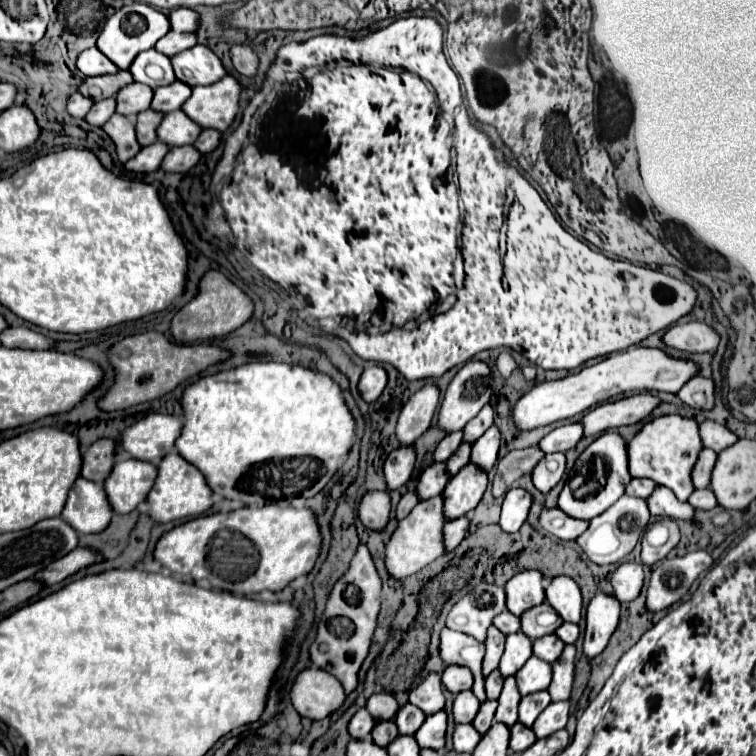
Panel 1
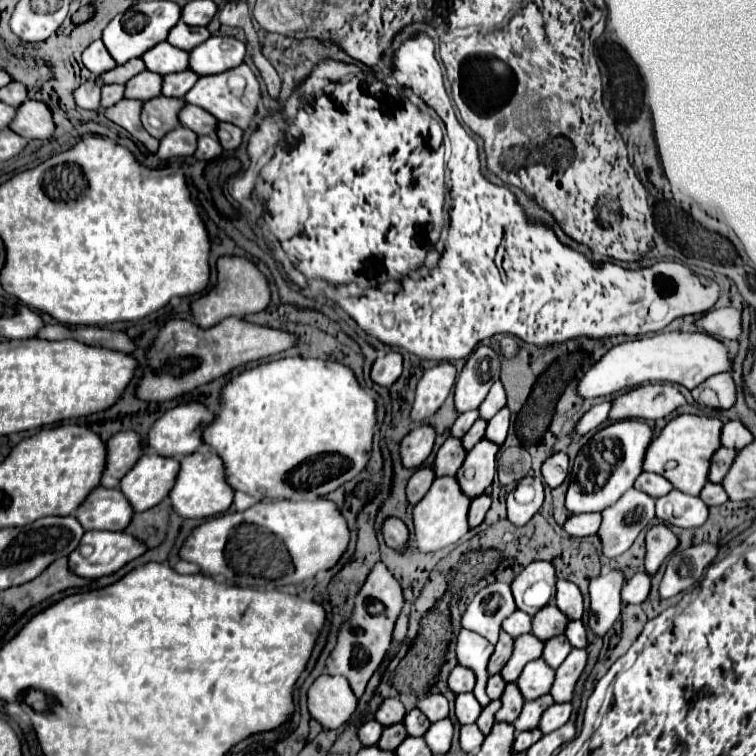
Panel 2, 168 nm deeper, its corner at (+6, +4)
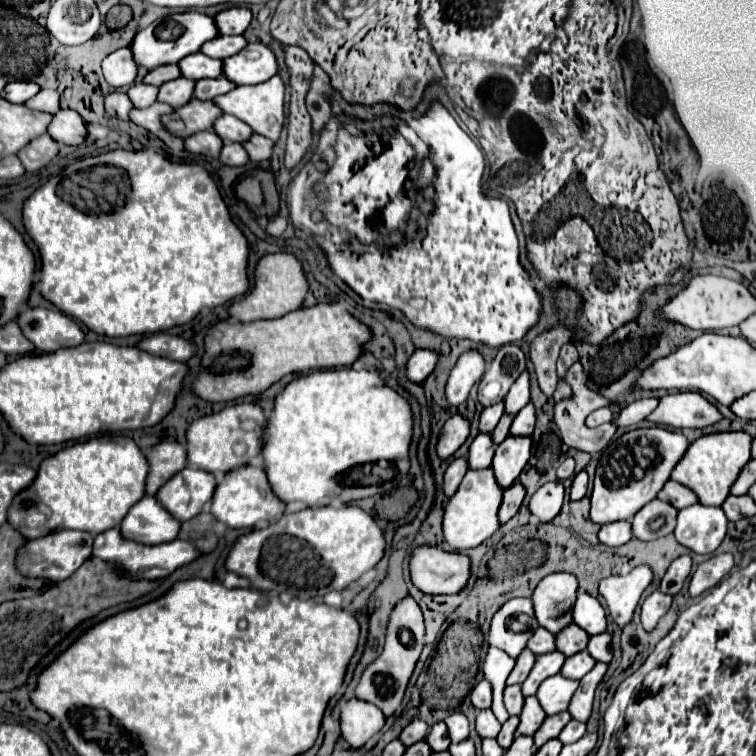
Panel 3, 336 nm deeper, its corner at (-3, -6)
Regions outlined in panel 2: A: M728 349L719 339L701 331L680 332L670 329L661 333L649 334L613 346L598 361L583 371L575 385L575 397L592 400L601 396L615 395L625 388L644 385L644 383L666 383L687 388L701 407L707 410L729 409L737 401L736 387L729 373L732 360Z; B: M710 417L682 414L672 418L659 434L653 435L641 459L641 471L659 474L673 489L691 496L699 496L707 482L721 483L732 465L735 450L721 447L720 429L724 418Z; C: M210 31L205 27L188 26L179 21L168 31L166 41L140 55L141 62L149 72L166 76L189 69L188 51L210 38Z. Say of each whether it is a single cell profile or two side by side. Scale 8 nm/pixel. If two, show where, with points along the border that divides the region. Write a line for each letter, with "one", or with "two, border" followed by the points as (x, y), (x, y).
A: two, border (728, 372), (722, 371), (709, 375), (691, 391)
B: two, border (721, 447), (718, 447), (711, 456), (707, 469), (707, 481)
C: two, border (164, 41), (176, 47), (187, 52)

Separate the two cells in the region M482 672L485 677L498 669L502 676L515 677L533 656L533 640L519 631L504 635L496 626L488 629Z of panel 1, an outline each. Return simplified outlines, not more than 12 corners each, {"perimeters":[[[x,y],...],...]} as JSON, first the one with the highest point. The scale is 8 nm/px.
{"perimeters":[[[496,626],[488,629],[482,672],[499,668],[506,635]],[[519,631],[506,635],[498,671],[515,677],[533,656],[533,640]]]}

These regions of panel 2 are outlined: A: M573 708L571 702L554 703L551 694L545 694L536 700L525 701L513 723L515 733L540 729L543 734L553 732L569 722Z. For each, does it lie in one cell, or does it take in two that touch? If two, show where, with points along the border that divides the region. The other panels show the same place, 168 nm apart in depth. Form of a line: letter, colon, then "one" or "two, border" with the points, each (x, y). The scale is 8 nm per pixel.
A: two, border (555, 703), (552, 703), (540, 715), (537, 726)

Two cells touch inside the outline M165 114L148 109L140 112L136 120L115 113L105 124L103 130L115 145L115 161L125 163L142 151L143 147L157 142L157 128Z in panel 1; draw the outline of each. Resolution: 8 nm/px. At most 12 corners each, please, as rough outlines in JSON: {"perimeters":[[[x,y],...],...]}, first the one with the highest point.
{"perimeters":[[[148,109],[138,114],[135,130],[142,147],[157,142],[165,114]],[[115,113],[103,130],[124,164],[142,151],[135,120]]]}

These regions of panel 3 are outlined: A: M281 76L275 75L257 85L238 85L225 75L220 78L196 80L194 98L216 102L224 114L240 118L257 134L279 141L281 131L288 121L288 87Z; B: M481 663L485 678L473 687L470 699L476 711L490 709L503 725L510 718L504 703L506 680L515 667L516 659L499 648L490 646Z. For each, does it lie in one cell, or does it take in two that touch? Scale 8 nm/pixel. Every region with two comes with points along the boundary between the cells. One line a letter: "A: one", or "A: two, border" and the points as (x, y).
A: two, border (238, 87), (216, 95), (211, 99)
B: two, border (484, 679), (491, 686), (492, 699), (490, 709)

